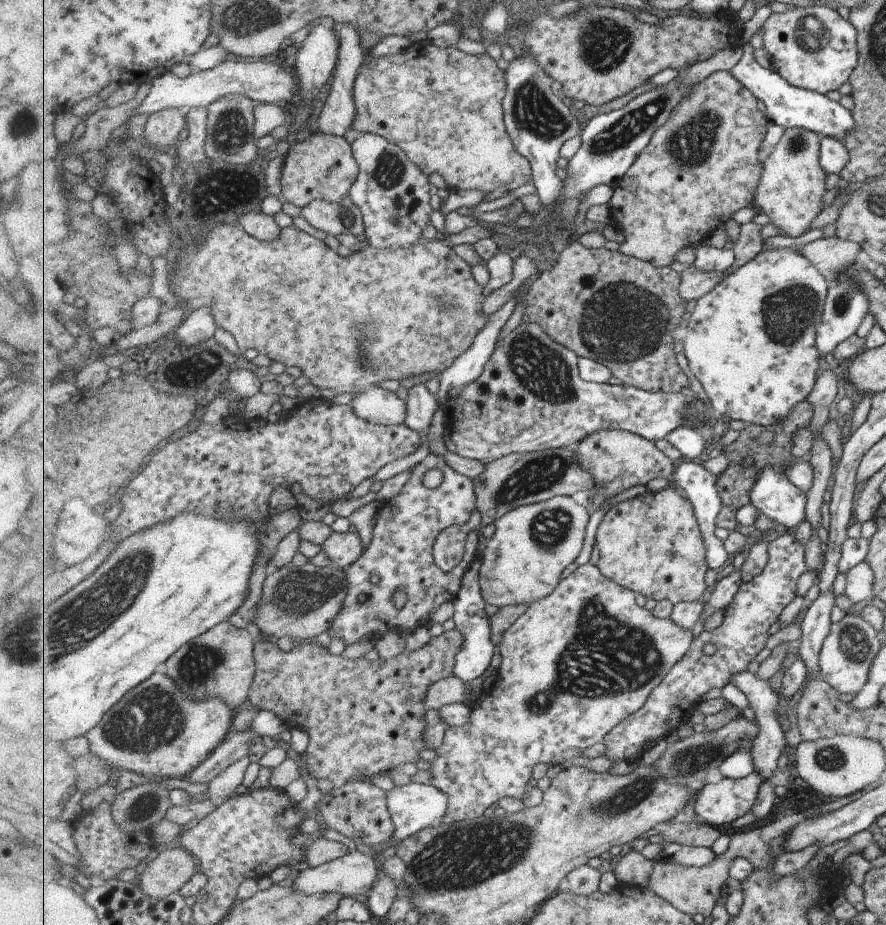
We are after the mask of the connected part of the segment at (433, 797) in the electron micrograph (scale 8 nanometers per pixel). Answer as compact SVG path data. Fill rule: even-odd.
M409 783L404 786L395 786L389 794L389 809L396 825L395 842L409 839L428 827L434 827L441 822L449 807L449 798L442 789L434 785Z

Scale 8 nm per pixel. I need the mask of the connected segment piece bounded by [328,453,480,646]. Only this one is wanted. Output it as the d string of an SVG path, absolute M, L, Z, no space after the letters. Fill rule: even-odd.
M432 453L424 459L401 492L381 506L375 537L362 558L352 566L341 569L347 581L346 598L328 627L331 637L340 636L346 646L350 646L366 636L372 635L374 640L378 640L385 632L392 630L407 636L416 628L427 626L434 611L444 602L454 602L465 583L466 573L478 558L479 532L472 530L468 534L463 561L448 572L434 564L434 544L446 528L456 524L462 526L472 520L478 509L477 500L473 478L459 473L443 456ZM436 468L442 470L444 480L439 487L428 488L424 478ZM371 576L379 576L380 580L371 582ZM396 588L406 588L410 594L410 602L403 609L394 602Z

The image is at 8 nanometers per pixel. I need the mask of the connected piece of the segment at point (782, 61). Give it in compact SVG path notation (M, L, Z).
M812 5L795 7L786 13L774 13L764 24L765 49L773 56L774 67L786 80L798 88L816 91L823 95L838 90L848 82L852 70L858 64L857 32L849 20L838 15L836 8Z

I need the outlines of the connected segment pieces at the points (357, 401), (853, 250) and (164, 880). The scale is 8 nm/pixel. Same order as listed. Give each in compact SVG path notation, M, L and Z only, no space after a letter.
M372 387L356 396L351 405L359 417L377 425L399 425L407 422L409 403L397 393Z
M836 236L816 239L800 248L802 255L806 256L830 282L836 282L838 276L856 262L858 250L861 250L858 243L845 241Z
M162 848L159 855L147 864L137 882L153 901L159 901L182 888L198 872L199 862L182 848Z

